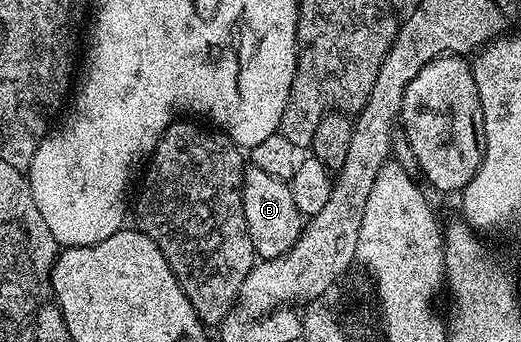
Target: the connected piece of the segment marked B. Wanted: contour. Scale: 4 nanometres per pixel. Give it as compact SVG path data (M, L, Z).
M245 166L242 205L252 247L260 259L273 259L285 255L300 240L302 216L295 207L292 188L285 180L270 177L270 173L262 173L262 169L257 167Z

